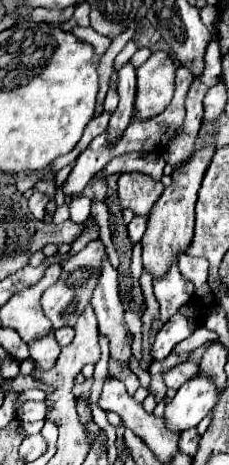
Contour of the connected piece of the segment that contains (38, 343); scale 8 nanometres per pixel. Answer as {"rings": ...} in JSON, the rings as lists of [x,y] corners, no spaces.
{"rings":[[[50,331],[48,335],[38,337],[32,343],[28,343],[28,349],[30,349],[30,357],[36,361],[36,367],[40,367],[40,369],[52,367],[52,363],[56,361],[56,355],[60,353],[60,345],[54,339],[54,331]]]}

